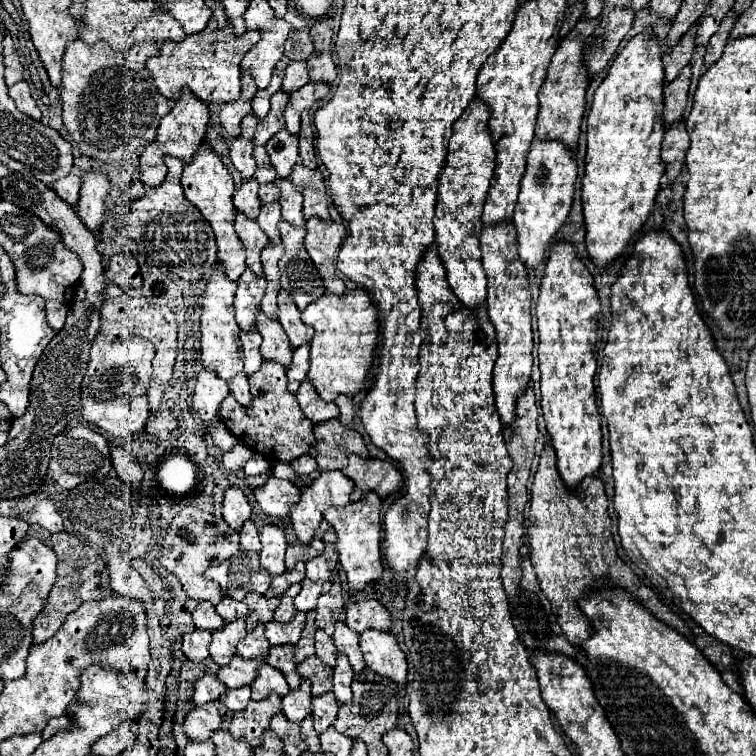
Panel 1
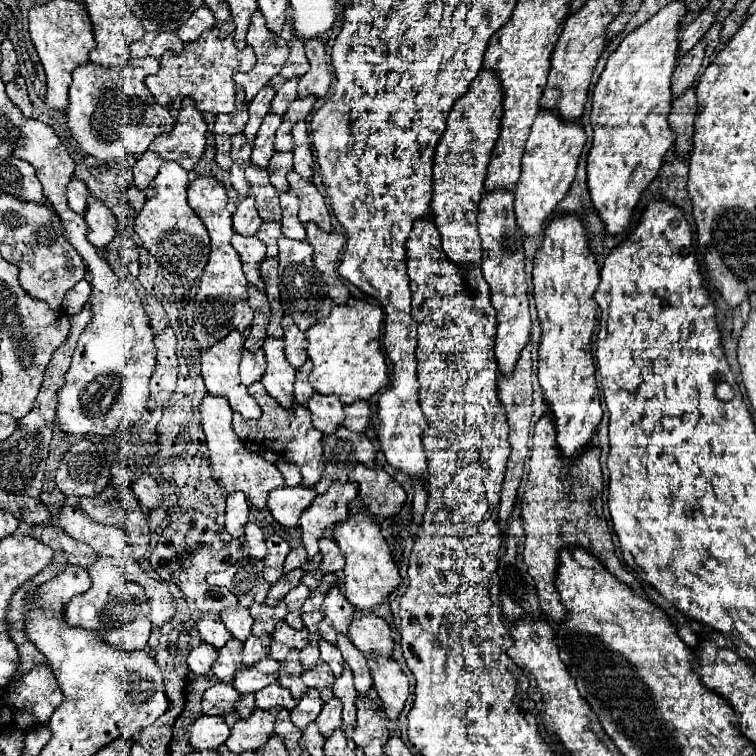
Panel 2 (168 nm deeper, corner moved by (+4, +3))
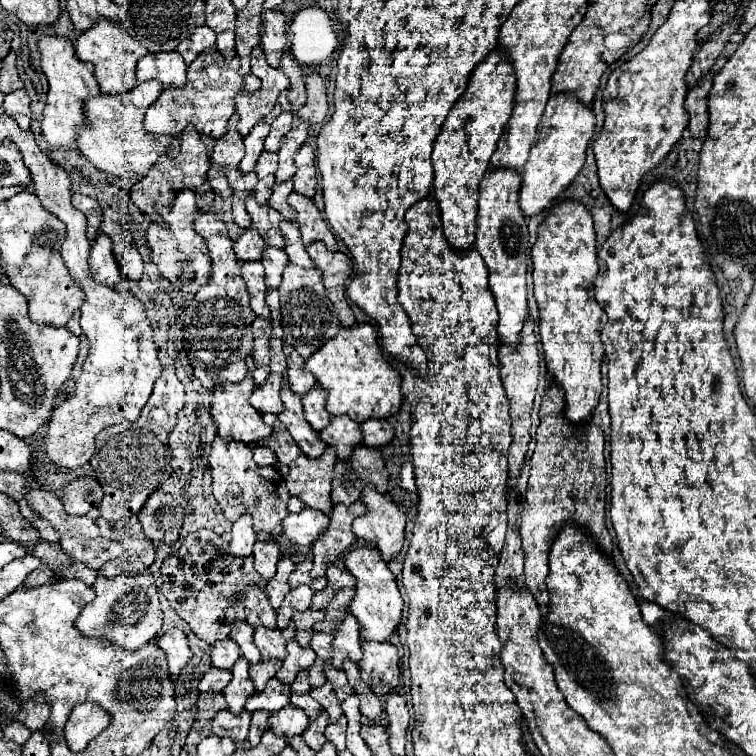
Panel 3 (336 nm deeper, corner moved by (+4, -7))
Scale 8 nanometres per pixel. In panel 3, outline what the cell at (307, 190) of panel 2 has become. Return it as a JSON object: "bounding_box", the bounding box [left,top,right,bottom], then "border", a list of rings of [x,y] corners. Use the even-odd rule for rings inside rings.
{"bounding_box":[288,192,338,252],"border":[[[292,192],[288,196],[288,204],[296,210],[296,224],[298,224],[300,232],[302,232],[302,242],[306,246],[310,242],[314,242],[314,240],[322,240],[332,252],[338,250],[334,234],[330,232],[326,220],[322,218],[320,210],[316,208],[316,204],[310,198]]]}

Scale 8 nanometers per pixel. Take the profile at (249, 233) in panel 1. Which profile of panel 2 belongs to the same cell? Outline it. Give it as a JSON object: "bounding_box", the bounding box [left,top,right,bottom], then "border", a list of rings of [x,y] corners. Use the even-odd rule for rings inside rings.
{"bounding_box":[232,234,266,290],"border":[[[234,234],[232,246],[234,246],[234,250],[240,256],[240,262],[242,262],[244,274],[246,274],[246,280],[252,286],[256,286],[258,290],[264,290],[264,282],[260,278],[260,262],[264,260],[264,252],[266,252],[264,250],[264,244],[256,236],[244,238],[240,234]]]}

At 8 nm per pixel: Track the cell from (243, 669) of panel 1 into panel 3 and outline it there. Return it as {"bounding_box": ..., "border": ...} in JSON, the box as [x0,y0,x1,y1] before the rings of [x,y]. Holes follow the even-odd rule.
{"bounding_box":[246,678,290,712],"border":[[[272,678],[272,680],[268,680],[264,690],[248,696],[246,710],[248,712],[254,712],[254,710],[274,712],[274,710],[280,710],[288,704],[290,704],[290,688],[286,684],[280,684],[278,678]]]}

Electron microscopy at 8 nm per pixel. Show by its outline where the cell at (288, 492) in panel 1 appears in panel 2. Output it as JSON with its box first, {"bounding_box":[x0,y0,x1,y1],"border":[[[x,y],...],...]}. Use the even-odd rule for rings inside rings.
{"bounding_box":[268,486,316,528],"border":[[[304,486],[278,488],[268,496],[268,510],[282,526],[296,528],[300,524],[300,514],[314,502],[316,496],[316,490]]]}

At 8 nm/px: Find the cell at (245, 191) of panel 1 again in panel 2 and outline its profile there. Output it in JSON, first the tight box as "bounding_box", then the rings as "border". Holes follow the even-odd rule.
{"bounding_box":[234,196,262,236],"border":[[[248,196],[248,198],[244,198],[236,206],[236,212],[234,212],[234,230],[238,234],[242,234],[242,236],[254,236],[260,226],[262,226],[262,220],[260,220],[260,216],[256,212],[254,198]]]}

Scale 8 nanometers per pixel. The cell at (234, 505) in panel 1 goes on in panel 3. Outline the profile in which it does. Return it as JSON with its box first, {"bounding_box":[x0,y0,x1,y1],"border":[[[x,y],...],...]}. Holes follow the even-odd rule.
{"bounding_box":[230,514,256,556],"border":[[[248,514],[240,516],[230,532],[230,552],[232,556],[250,556],[252,546],[256,542],[256,532],[252,530],[252,518]]]}

